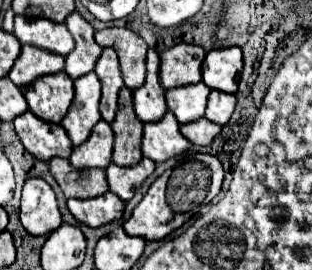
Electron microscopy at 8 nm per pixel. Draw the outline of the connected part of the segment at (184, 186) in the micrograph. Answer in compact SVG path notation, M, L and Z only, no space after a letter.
M201 153L201 161L187 159L183 165L167 169L155 183L149 187L143 201L133 209L131 217L123 223L123 229L129 235L141 235L147 241L159 241L171 231L179 229L185 221L199 213L199 209L217 197L223 183L223 165L215 155Z

